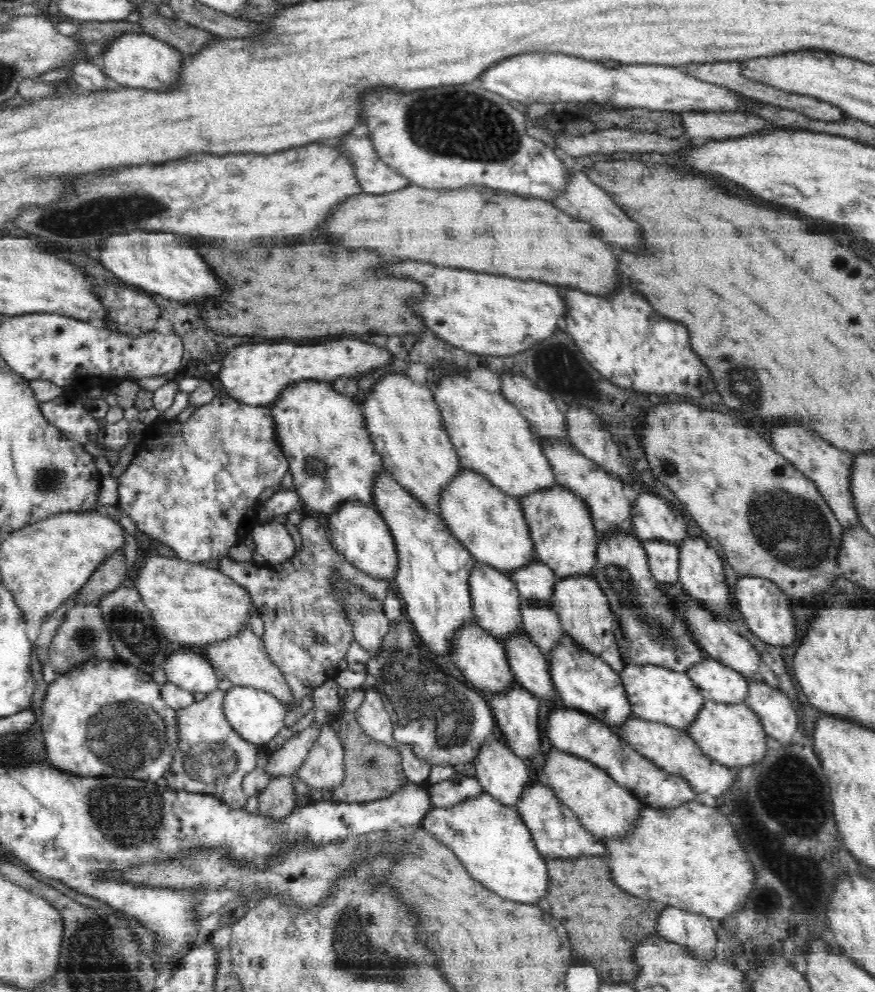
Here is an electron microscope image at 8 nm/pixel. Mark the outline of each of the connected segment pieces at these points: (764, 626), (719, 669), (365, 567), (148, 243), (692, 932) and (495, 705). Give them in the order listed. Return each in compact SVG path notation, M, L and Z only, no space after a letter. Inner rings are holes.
M743 576L735 583L734 598L746 626L764 642L774 646L790 646L796 641L796 627L790 600L787 594L775 582L757 576Z
M706 656L687 673L706 700L726 704L745 702L749 681L732 667Z
M358 501L344 503L330 515L328 526L332 533L332 547L358 570L380 579L395 579L399 565L396 544L386 521L380 516L375 505Z
M146 230L113 234L99 244L99 252L102 266L112 271L118 279L156 292L160 296L180 302L194 302L222 294L220 282L208 270L204 260L192 246L182 242L178 234Z
M667 905L657 918L656 934L688 947L694 958L708 960L715 957L718 940L707 916Z
M516 682L502 693L492 695L490 706L494 718L496 718L496 724L498 724L502 736L506 738L505 744L510 751L523 760L536 756L541 748L540 728L538 727L538 706L540 704L534 697L534 693L524 689Z

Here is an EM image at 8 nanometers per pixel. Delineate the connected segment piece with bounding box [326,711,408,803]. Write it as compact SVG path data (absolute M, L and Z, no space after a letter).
M342 711L337 735L342 742L344 754L344 782L338 788L330 790L326 800L336 803L367 803L376 799L388 798L407 784L402 756L395 748L374 741L359 725L356 715L351 711Z

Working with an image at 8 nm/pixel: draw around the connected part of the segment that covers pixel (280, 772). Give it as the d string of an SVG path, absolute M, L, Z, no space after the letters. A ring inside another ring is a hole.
M312 722L310 726L294 734L281 750L271 753L265 769L270 779L280 776L293 777L304 764L311 748L314 747L320 731L321 726Z

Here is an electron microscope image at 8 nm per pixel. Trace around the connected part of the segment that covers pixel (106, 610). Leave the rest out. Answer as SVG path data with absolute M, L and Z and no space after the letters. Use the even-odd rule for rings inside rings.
M120 586L99 600L99 607L107 626L115 653L120 660L151 676L155 668L165 662L166 648L170 640L153 619L150 609L144 604L135 587Z

